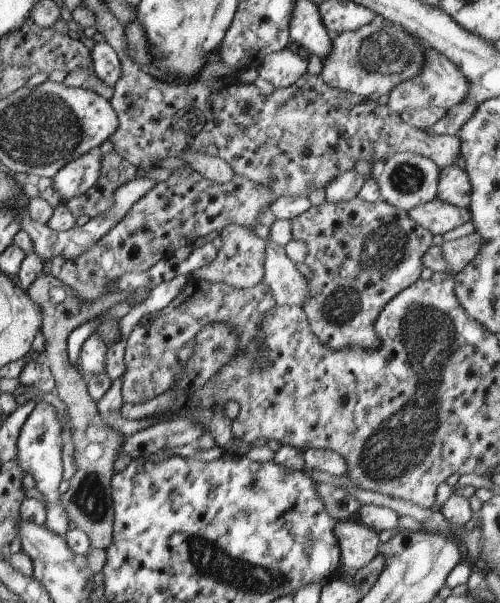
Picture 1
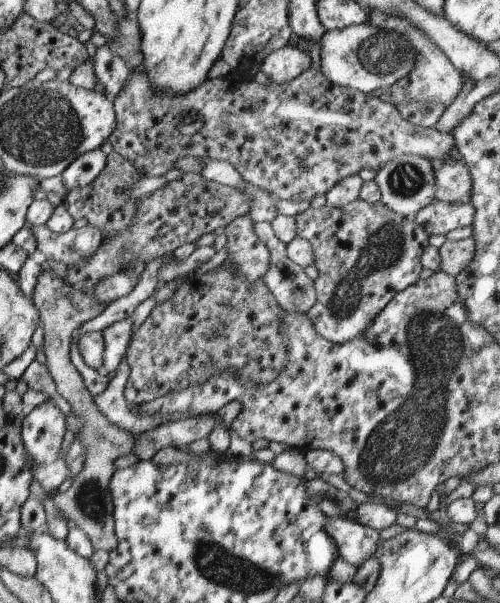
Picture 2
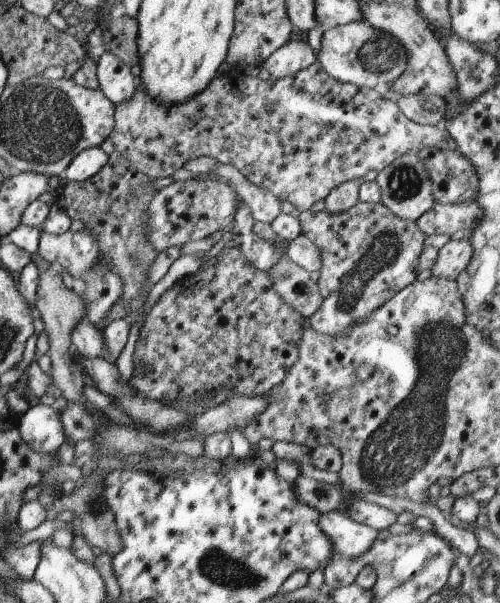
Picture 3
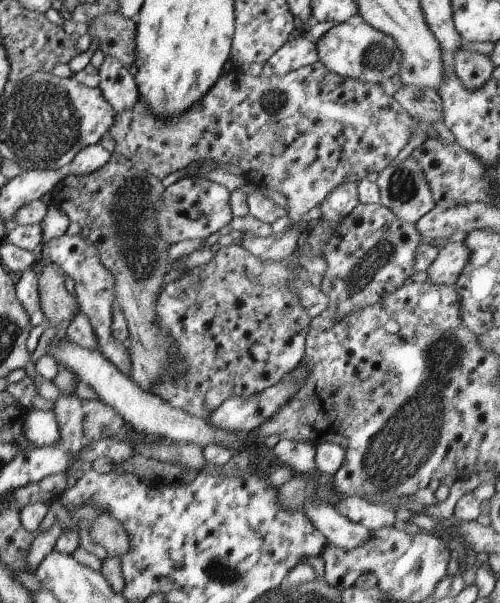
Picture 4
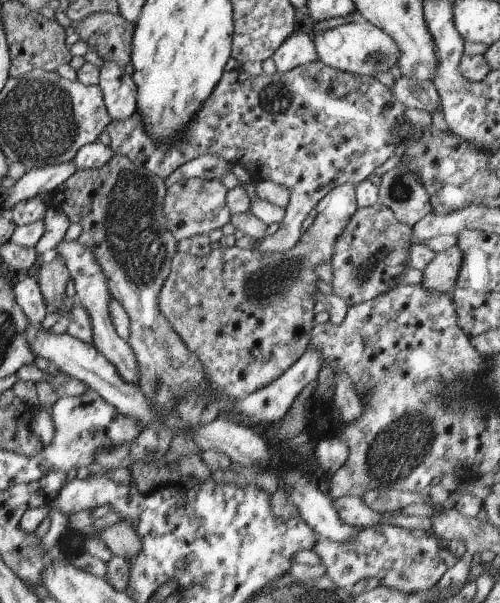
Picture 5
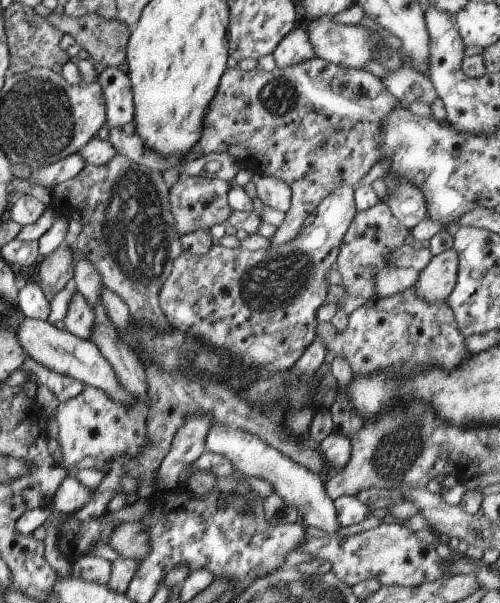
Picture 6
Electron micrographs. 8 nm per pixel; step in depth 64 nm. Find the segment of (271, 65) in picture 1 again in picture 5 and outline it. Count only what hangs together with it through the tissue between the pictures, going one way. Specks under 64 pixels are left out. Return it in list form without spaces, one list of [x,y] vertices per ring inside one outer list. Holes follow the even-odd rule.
[[[292,32],[271,56],[276,72],[290,71],[317,59],[311,36],[305,32]]]

